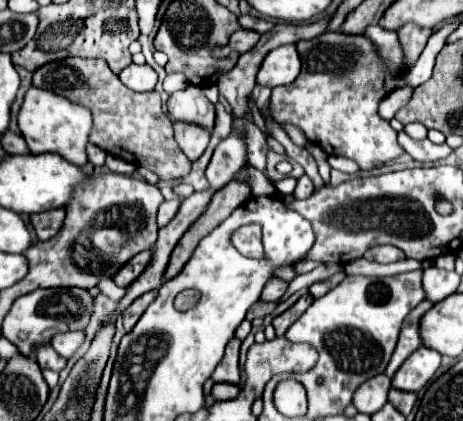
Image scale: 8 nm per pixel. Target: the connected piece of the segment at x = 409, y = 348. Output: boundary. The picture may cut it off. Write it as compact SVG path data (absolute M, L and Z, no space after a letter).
M423 300L423 302L407 316L407 320L405 320L405 324L403 324L403 328L401 328L399 344L397 344L397 348L395 348L395 352L393 352L393 358L391 358L391 362L389 362L387 370L385 370L385 374L387 374L389 378L391 378L391 376L399 370L399 366L421 346L419 324L421 324L421 316L423 316L431 306L433 306L433 302Z

